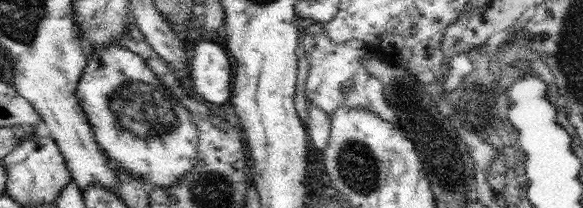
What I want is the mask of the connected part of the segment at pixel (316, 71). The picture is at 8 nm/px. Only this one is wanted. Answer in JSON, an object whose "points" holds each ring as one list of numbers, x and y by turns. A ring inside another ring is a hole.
{"points":[[307,22,302,27,301,42,304,45,306,57,309,62,309,77,307,79,307,89,305,95,307,97,307,104,313,105,317,103,319,109,323,109,331,118,341,105,347,109,371,109,369,104,369,97,367,96,367,85,370,80,370,73,366,58,370,56,368,47,359,39,351,39,344,43,334,43,326,33,326,25,323,23],[353,79,353,89,349,93,343,95,341,85]]}

